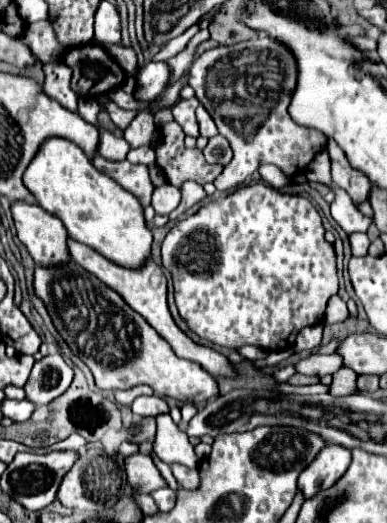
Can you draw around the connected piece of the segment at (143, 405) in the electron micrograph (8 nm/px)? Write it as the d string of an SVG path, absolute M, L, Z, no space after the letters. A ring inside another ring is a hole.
M138 396L132 404L132 412L138 416L138 418L156 418L158 414L166 414L170 412L168 404L164 398L160 396Z

